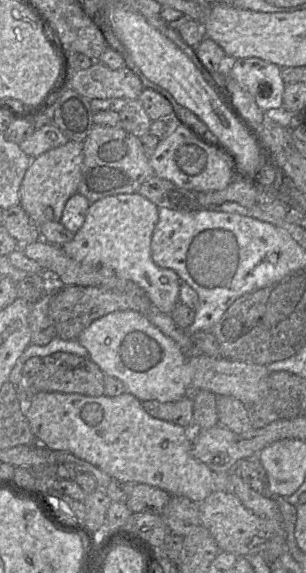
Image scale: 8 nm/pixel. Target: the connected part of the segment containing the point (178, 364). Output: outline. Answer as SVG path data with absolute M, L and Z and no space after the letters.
M124 310L109 313L93 321L77 340L105 376L120 380L127 392L141 402L174 402L194 393L191 392L191 370L186 364L186 354L140 312Z

